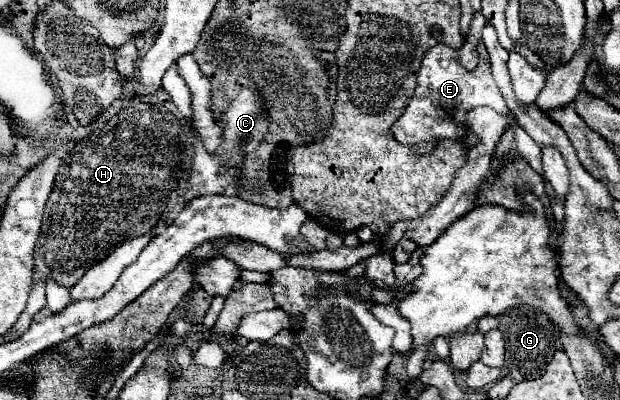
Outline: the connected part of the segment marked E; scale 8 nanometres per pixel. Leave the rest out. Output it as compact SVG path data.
M479 41L477 43L477 55L479 55L479 65L475 71L467 71L459 65L459 53L447 45L437 43L431 47L421 63L421 71L417 75L417 87L415 93L405 107L403 115L393 123L391 131L395 139L407 147L413 147L417 155L427 155L431 153L437 143L442 139L451 139L463 142L468 131L466 126L467 113L479 105L489 105L493 107L499 115L507 115L507 103L499 93L499 87L491 75L489 67L489 55L485 45Z

